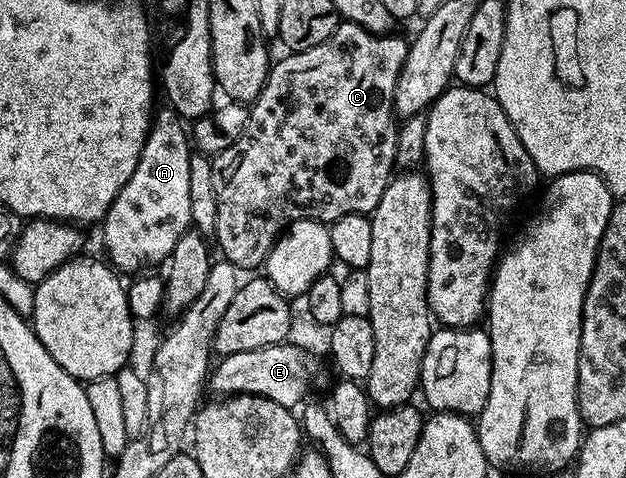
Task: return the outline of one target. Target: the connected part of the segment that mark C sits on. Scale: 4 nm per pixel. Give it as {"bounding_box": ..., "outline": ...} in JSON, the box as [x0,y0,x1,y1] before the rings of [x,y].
{"bounding_box":[212,22,407,270],"outline":[[[349,22],[339,23],[332,35],[320,46],[312,46],[303,52],[290,52],[283,60],[275,59],[270,66],[270,73],[260,94],[249,105],[250,117],[248,126],[244,126],[244,134],[228,146],[219,156],[213,157],[212,186],[216,186],[216,226],[214,236],[218,238],[221,259],[233,264],[239,270],[245,268],[261,269],[266,263],[266,255],[272,250],[278,237],[297,220],[320,220],[333,222],[347,214],[369,214],[380,202],[386,187],[390,185],[392,173],[396,165],[396,138],[398,137],[399,121],[394,111],[394,91],[400,78],[400,70],[406,61],[407,41],[395,34],[375,34],[364,30],[364,26]]]}

